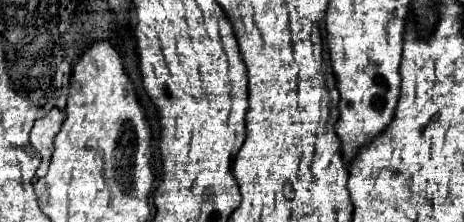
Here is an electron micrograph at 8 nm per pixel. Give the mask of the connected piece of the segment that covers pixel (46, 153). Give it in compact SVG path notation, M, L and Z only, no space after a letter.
M52 109L46 117L38 119L30 131L32 147L42 155L42 163L36 171L36 177L44 177L50 165L50 157L54 151L54 137L64 123L64 113L60 109Z

